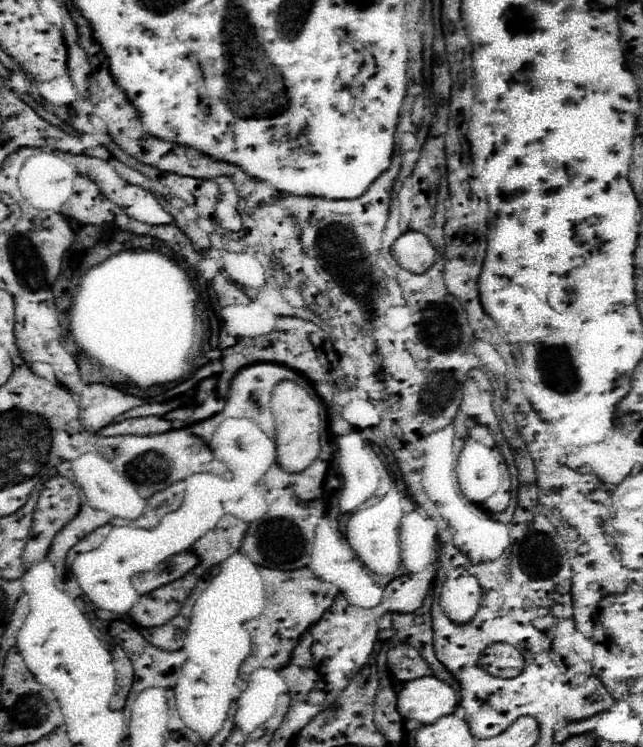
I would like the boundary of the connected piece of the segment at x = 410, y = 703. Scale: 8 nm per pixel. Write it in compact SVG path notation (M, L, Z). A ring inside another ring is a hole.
M419 677L407 681L397 695L397 711L403 719L415 719L423 725L453 713L457 707L455 691L437 677Z

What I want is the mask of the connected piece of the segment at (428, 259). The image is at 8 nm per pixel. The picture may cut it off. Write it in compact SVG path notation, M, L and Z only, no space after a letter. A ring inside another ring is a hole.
M419 231L403 233L393 243L391 255L403 269L411 273L425 273L435 261L435 249L431 241Z

